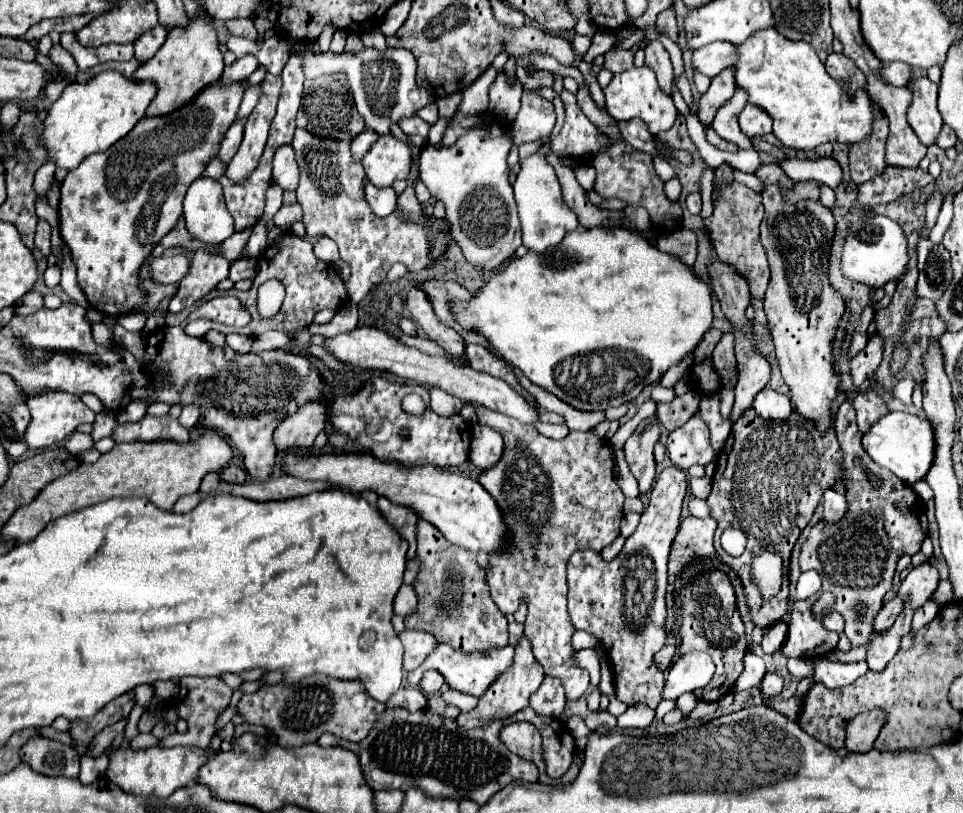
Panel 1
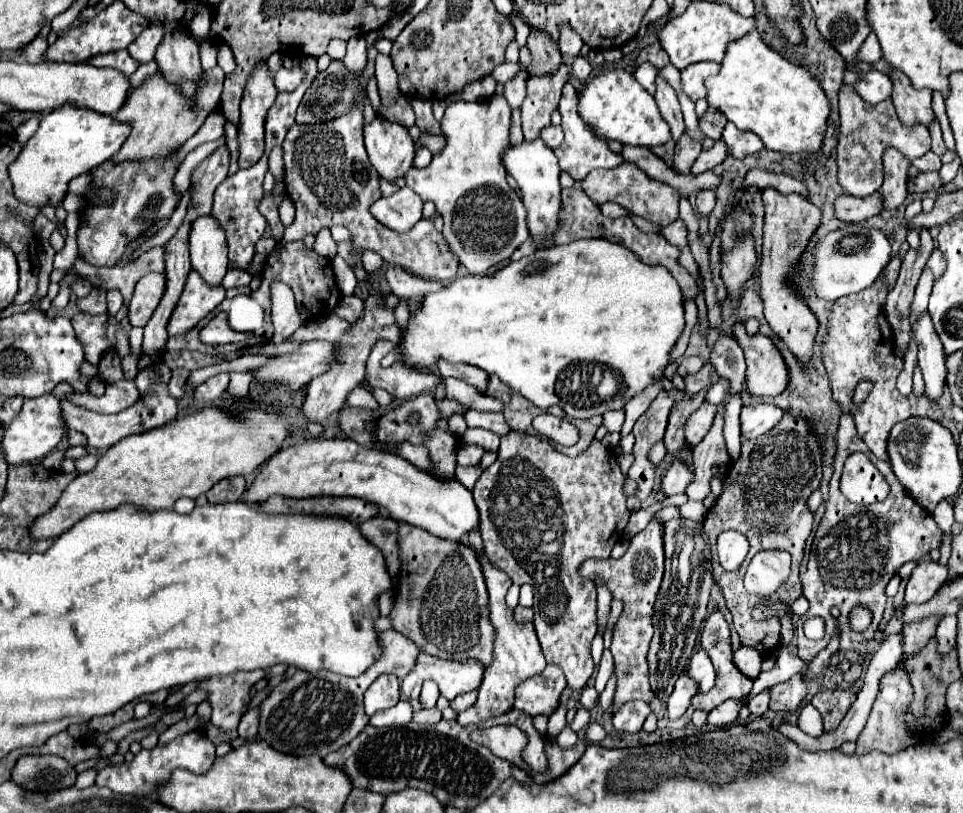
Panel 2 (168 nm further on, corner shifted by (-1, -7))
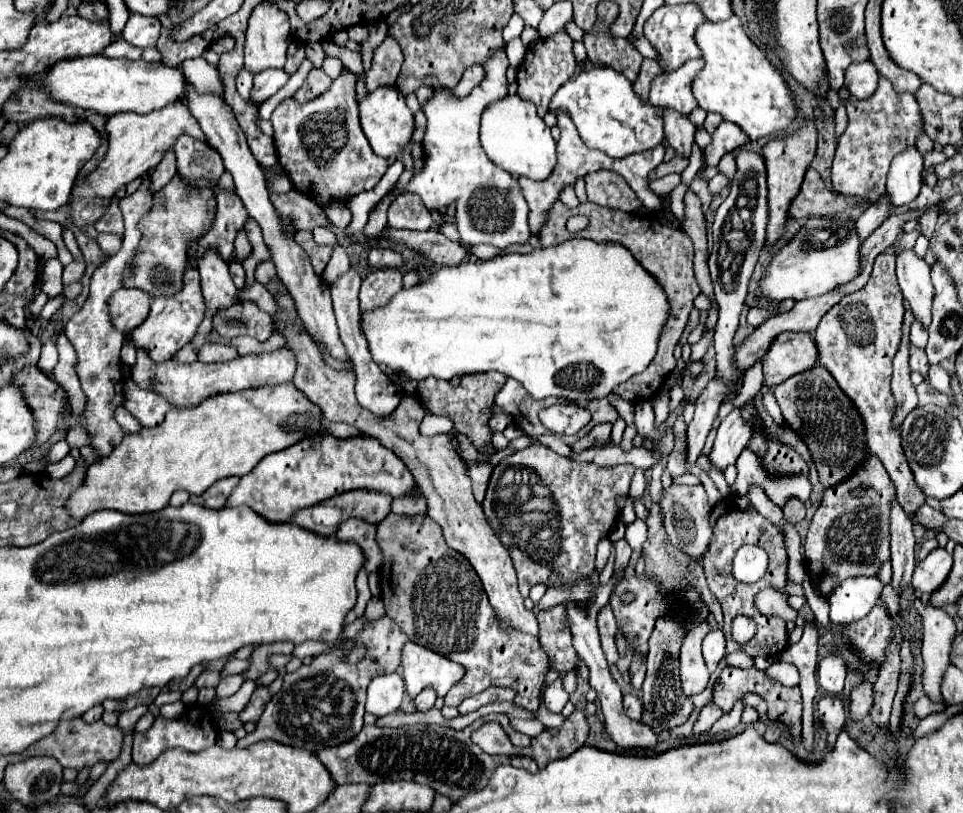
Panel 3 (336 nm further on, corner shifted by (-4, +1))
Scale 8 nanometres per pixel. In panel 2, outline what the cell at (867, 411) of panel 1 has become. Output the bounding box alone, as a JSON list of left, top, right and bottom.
[822,275,910,461]

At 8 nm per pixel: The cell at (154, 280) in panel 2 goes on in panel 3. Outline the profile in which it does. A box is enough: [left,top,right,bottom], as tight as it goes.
[109,287,151,333]

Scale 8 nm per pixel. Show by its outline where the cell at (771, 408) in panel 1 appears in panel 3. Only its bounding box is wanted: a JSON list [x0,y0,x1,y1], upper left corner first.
[709,407,759,469]

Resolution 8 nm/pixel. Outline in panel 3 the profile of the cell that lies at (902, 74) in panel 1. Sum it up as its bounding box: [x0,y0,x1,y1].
[845,61,879,99]

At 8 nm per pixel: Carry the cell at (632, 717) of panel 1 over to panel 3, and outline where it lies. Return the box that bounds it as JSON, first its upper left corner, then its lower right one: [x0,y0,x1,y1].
[623,695,643,719]

